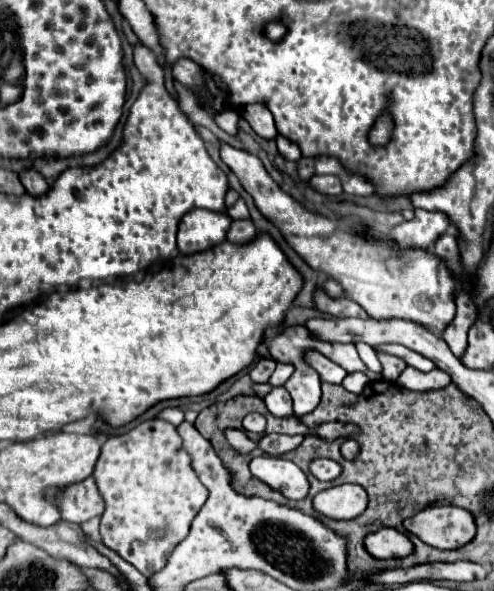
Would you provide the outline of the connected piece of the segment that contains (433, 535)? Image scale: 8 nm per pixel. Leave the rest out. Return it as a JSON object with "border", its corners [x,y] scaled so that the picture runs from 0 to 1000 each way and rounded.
{"border":[[[877,854],[816,882],[816,892],[885,929],[925,929],[957,912],[957,871],[917,854]]]}

